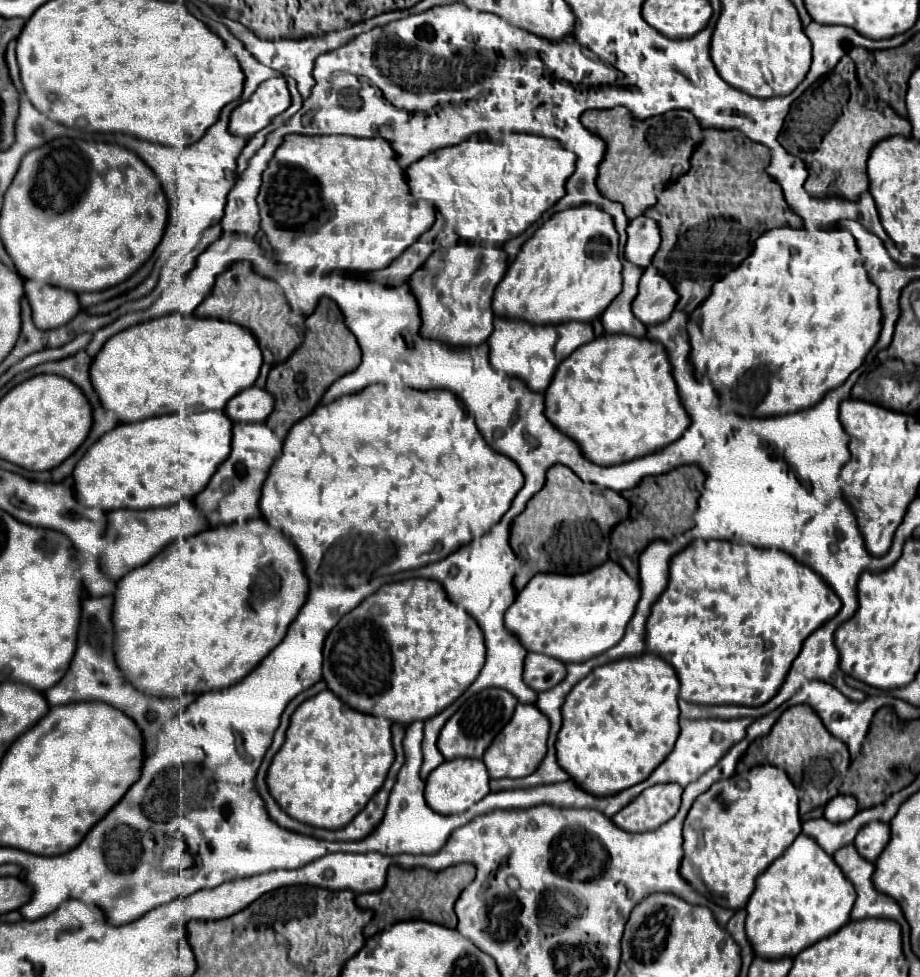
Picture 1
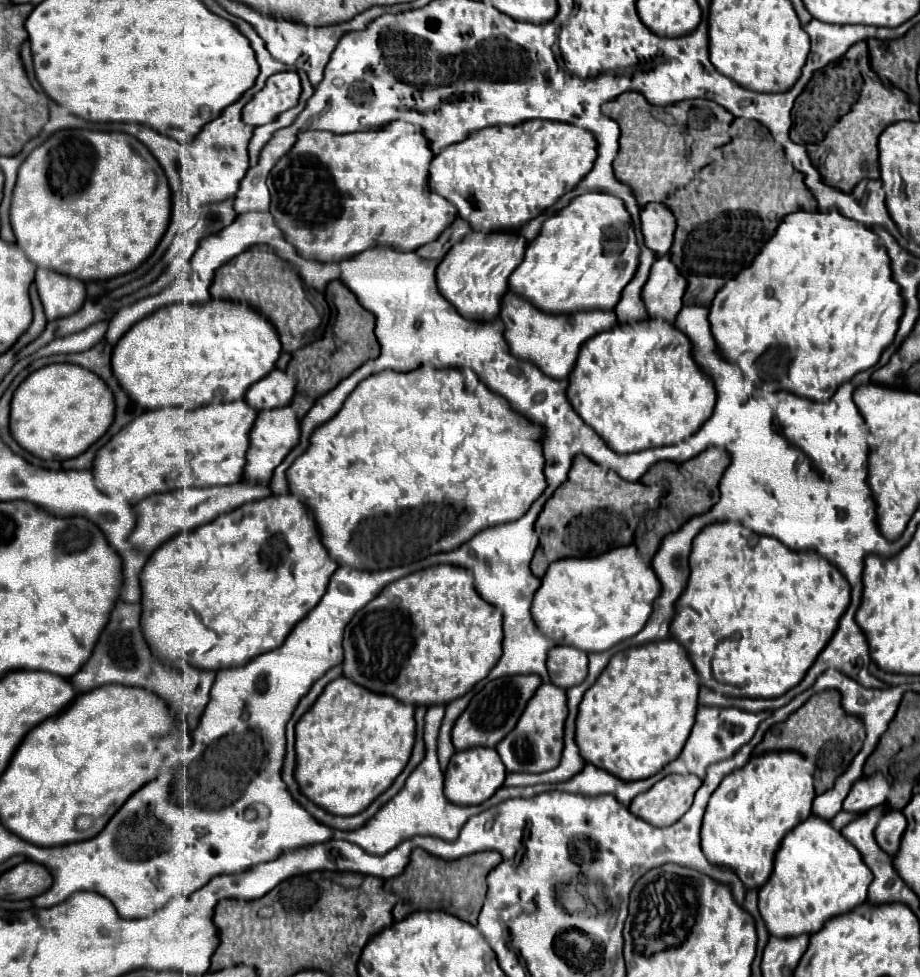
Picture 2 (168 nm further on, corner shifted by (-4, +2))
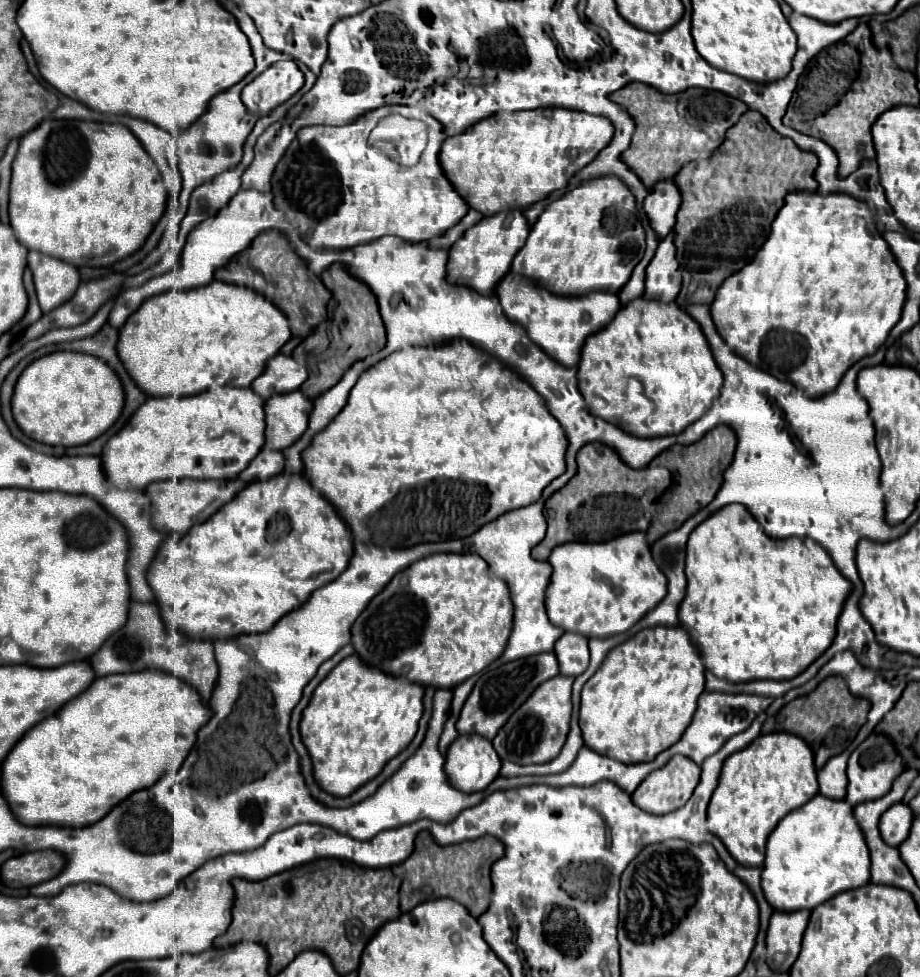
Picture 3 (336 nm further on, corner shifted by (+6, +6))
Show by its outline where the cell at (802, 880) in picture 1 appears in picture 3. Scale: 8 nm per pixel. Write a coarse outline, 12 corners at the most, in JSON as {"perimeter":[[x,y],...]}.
{"perimeter":[[816,795],[768,837],[776,911],[814,909],[868,881],[844,799]]}

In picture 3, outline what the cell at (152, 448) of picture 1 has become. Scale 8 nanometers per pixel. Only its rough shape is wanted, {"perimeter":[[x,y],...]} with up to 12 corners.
{"perimeter":[[250,387],[150,397],[108,481],[232,479],[264,447]]}

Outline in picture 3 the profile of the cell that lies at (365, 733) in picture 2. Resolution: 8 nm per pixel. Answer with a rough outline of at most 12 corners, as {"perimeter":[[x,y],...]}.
{"perimeter":[[356,653],[300,723],[314,777],[348,797],[414,739],[424,687]]}

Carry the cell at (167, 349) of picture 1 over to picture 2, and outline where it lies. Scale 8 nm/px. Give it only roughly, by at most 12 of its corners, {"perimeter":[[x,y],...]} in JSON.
{"perimeter":[[176,303],[112,373],[142,409],[238,401],[280,355],[252,307]]}

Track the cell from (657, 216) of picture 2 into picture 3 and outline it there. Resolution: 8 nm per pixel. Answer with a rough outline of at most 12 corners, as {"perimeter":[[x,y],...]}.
{"perimeter":[[674,179],[658,181],[644,201],[658,237],[676,225],[680,191]]}

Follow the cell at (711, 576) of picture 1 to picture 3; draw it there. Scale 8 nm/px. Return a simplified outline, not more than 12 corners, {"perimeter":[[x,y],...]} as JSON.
{"perimeter":[[732,503],[688,539],[680,625],[728,681],[792,679],[852,583]]}

